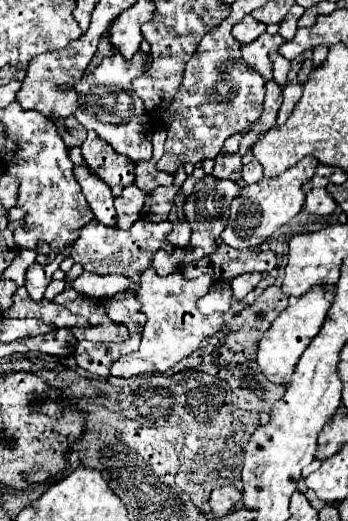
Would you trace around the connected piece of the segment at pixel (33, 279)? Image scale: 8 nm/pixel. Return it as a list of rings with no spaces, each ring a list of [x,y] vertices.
[[[71,247],[65,249],[65,253],[57,255],[49,265],[39,265],[39,263],[33,263],[29,269],[27,269],[27,291],[29,291],[29,297],[33,301],[41,301],[43,299],[43,293],[47,289],[47,285],[51,283],[51,275],[59,269],[59,263],[71,253]]]

